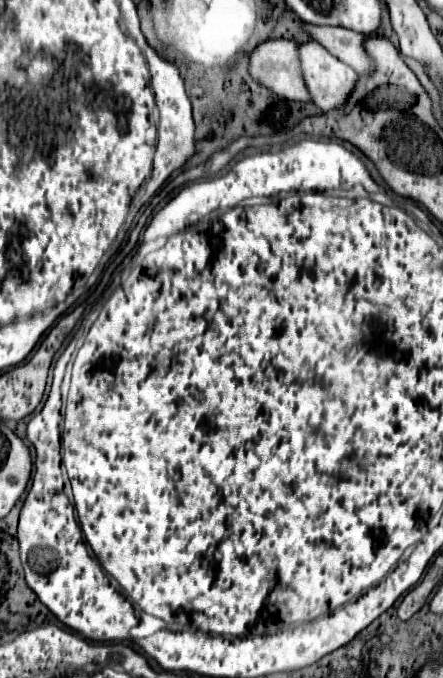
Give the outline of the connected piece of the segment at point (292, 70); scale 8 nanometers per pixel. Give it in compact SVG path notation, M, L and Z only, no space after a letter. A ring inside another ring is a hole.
M286 39L260 43L250 53L250 77L278 97L290 101L310 101L308 89L304 89L304 81L300 77L296 49L298 43Z

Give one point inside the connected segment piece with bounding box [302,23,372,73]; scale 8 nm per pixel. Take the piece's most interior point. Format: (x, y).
(345, 44)

